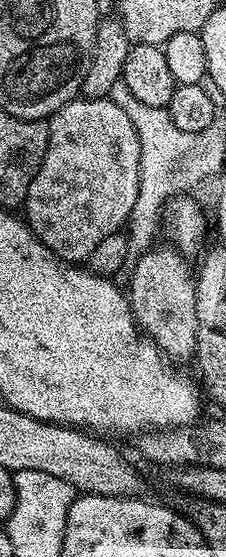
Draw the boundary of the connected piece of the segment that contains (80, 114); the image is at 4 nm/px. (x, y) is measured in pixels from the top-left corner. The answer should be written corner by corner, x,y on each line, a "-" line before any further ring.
109,97
102,100
78,98
48,117
49,141
42,164
34,176
23,203
24,219
60,260
74,266
88,261
103,238
120,231
127,223
138,198
139,140
135,128
121,107

